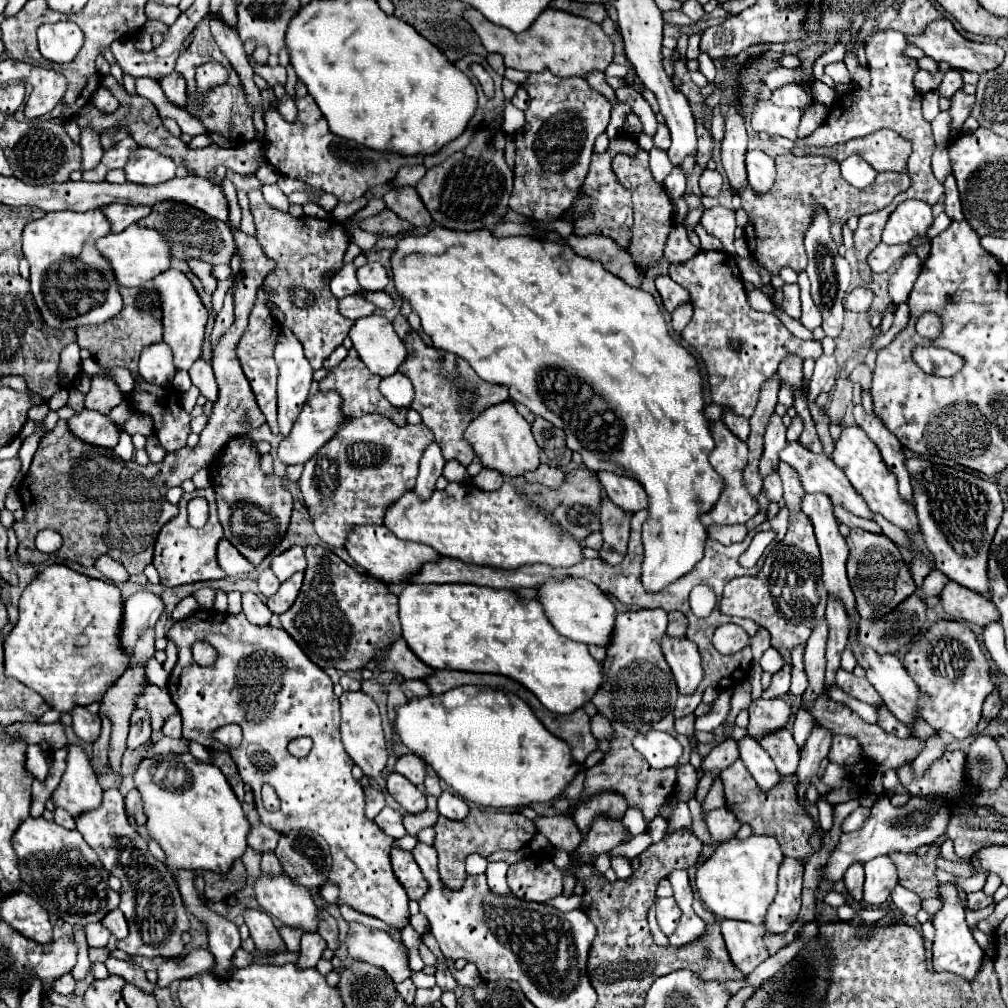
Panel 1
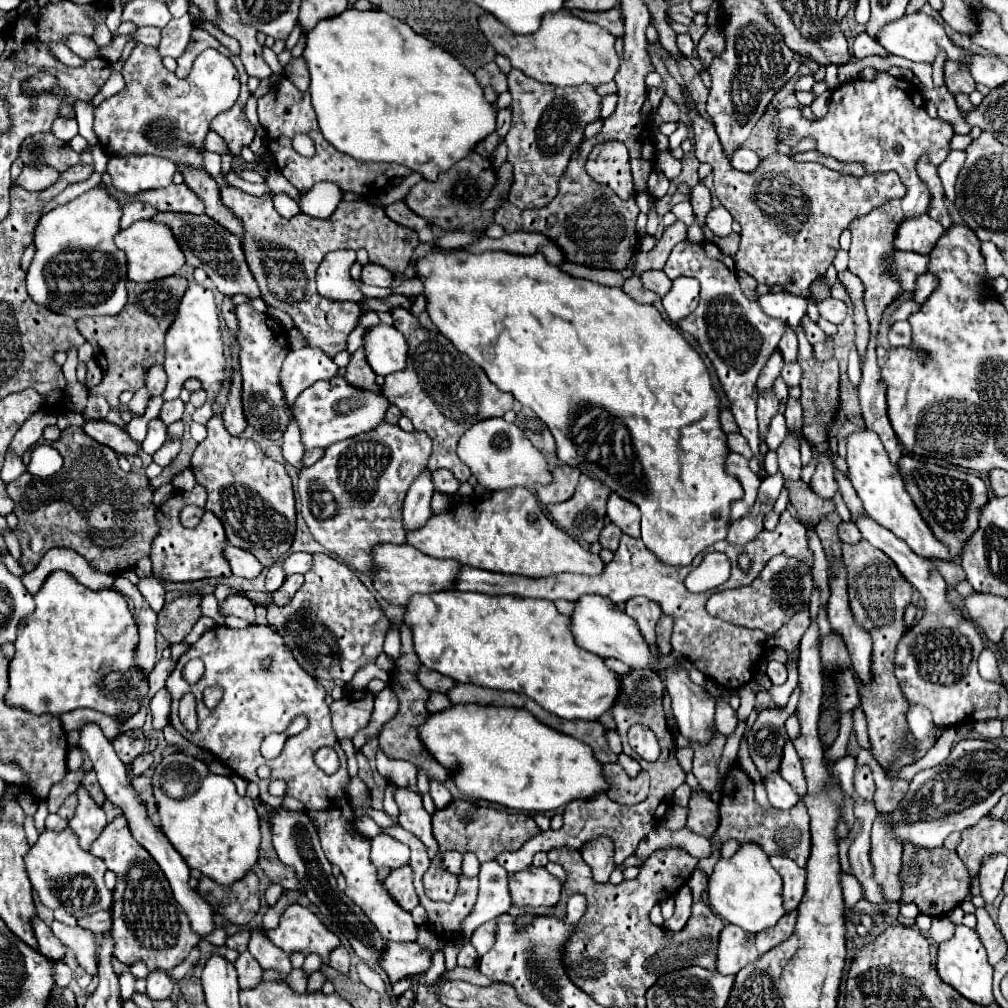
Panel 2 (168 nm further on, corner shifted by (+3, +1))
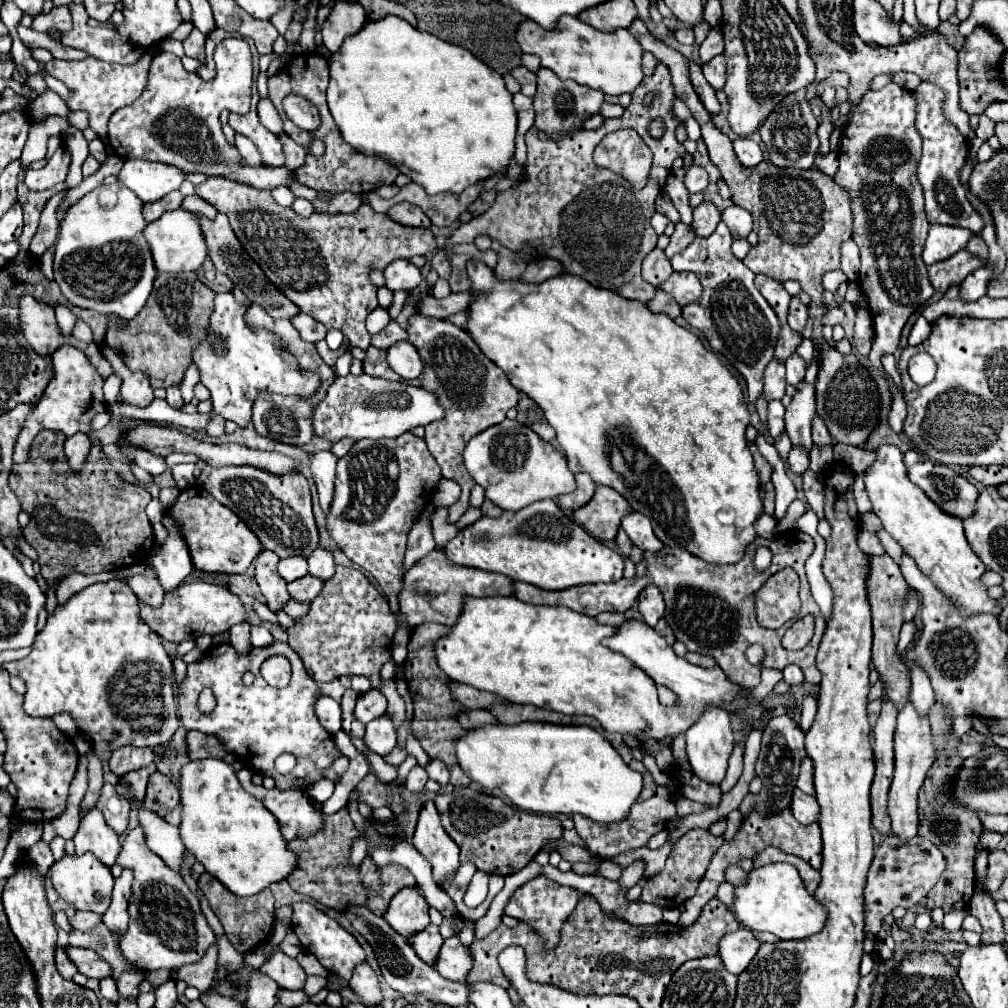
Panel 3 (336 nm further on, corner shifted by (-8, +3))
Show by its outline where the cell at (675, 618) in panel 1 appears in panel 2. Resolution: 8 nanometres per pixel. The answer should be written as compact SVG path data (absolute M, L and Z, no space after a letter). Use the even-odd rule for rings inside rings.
M661 615L659 623L657 623L657 647L663 655L669 655L673 651L671 633L673 633L673 617Z

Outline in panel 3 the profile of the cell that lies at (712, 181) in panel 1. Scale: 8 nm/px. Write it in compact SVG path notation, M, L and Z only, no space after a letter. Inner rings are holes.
M700 203L694 209L694 221L690 223L696 237L710 237L720 221L720 211L712 203Z

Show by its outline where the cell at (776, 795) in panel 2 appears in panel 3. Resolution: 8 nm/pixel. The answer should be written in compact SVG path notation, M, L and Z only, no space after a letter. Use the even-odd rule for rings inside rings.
M800 789L794 791L792 795L792 815L802 823L818 823L820 821L820 805L816 805L816 797L810 797L802 793Z

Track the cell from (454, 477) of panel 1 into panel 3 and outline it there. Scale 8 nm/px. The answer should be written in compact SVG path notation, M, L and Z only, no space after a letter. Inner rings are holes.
M442 479L440 485L436 487L434 495L432 495L432 505L434 507L450 507L452 503L456 503L461 495L461 488L450 481L450 479Z

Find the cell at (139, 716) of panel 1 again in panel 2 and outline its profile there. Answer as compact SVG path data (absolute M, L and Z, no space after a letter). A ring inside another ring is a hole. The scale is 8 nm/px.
M131 729L131 731L125 731L121 733L115 741L113 741L113 747L119 755L119 759L123 763L131 763L137 755L143 753L145 749L145 733L143 729Z

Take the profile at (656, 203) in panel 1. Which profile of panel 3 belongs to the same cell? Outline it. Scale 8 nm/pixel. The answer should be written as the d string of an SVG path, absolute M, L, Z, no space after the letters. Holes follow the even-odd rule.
M614 131L598 143L594 161L598 167L606 167L642 189L650 175L652 151L636 131Z

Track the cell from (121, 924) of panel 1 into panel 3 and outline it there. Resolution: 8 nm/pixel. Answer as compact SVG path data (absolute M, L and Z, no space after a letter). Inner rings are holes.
M76 911L76 915L70 919L70 925L74 929L88 931L88 929L94 929L100 921L102 921L102 915L96 915L96 913L90 913L90 911Z

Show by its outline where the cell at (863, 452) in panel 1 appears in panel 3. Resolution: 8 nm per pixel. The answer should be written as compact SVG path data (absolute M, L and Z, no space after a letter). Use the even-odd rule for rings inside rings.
M880 445L876 451L876 463L866 471L866 489L874 505L874 513L882 519L884 529L896 539L896 543L910 555L918 569L960 609L960 615L970 617L970 613L990 613L1000 617L1002 609L996 599L988 595L988 589L980 583L986 565L978 559L964 537L962 521L944 513L934 501L930 501L924 491L908 479L906 465L902 461L902 451L894 445Z

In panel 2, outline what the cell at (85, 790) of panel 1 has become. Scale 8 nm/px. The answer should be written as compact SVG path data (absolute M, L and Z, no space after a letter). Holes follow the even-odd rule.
M79 785L75 793L79 797L79 805L77 805L77 811L75 811L73 819L69 821L69 827L77 833L81 847L85 851L89 851L89 845L97 839L101 829L107 825L107 817L105 817L103 807L97 805L91 799L91 795L87 795L83 785Z

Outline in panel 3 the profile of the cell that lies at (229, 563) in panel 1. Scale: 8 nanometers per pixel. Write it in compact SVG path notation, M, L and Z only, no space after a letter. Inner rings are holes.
M268 549L260 551L260 555L256 557L256 581L260 585L260 593L266 597L266 605L270 611L282 611L290 599L286 581L276 569L278 561L280 557Z

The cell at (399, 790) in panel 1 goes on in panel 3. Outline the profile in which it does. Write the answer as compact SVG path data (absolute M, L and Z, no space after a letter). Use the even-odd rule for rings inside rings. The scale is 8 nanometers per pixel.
M428 801L420 811L414 833L414 847L428 859L432 867L432 879L438 887L452 879L456 867L460 867L458 845L448 837L448 833L444 833L434 801Z

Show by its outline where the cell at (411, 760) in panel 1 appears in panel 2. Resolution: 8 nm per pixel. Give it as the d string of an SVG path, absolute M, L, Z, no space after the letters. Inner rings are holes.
M377 751L379 773L399 787L413 787L417 783L417 767L411 761L391 761L381 751Z

